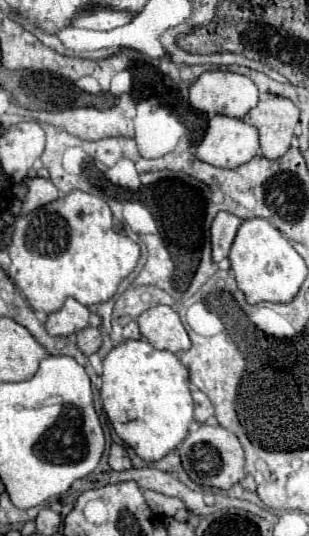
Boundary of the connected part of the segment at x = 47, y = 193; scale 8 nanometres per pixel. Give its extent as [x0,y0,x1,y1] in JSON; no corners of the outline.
[17,178,59,216]

